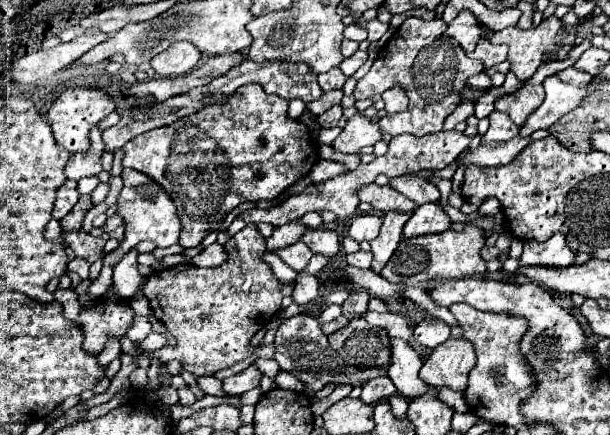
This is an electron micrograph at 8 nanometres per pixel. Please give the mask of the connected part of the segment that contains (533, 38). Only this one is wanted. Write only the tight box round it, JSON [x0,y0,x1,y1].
[491,16,575,82]

